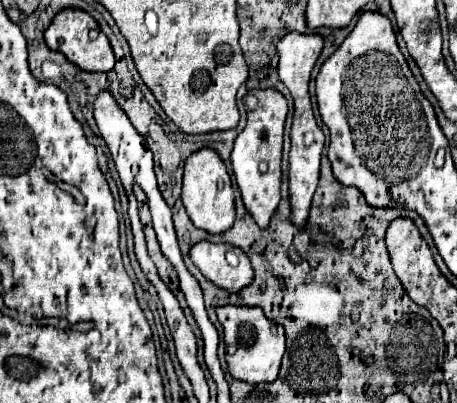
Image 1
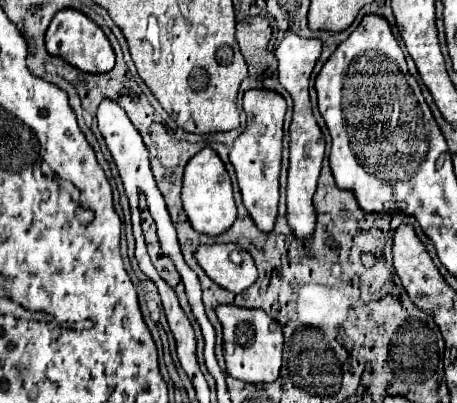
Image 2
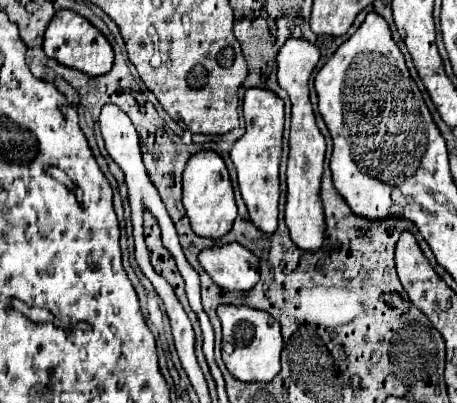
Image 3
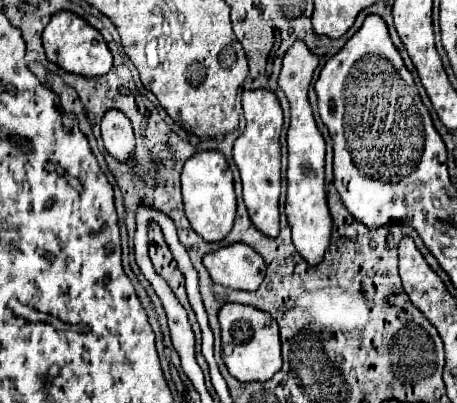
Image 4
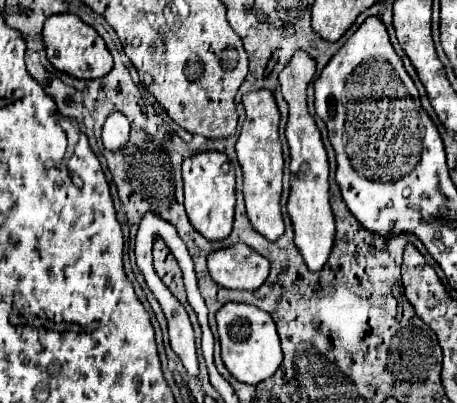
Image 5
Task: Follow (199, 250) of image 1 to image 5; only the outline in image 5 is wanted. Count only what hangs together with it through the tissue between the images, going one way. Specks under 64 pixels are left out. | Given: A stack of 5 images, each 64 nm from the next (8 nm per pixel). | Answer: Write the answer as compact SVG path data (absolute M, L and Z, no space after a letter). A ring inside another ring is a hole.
M238 242L208 254L212 280L232 290L258 290L270 272L270 262L250 246Z

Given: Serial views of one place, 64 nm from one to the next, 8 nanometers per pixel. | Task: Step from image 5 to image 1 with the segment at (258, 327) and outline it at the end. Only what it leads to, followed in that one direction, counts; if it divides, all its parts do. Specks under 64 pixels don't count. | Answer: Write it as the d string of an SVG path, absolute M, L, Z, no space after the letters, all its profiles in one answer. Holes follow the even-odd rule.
M218 306L216 308L218 320L224 328L224 342L226 342L226 362L228 372L242 382L258 384L258 382L272 382L280 372L280 360L286 352L286 336L284 328L272 324L262 308L256 306Z

